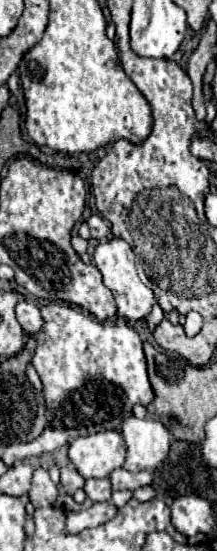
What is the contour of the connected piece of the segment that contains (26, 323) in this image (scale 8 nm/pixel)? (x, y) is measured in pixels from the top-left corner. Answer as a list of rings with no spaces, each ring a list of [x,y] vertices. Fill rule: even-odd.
[[[26,300],[18,302],[16,318],[18,318],[20,326],[24,328],[26,336],[36,336],[40,332],[40,326],[44,326],[44,318],[40,318],[40,310]]]

